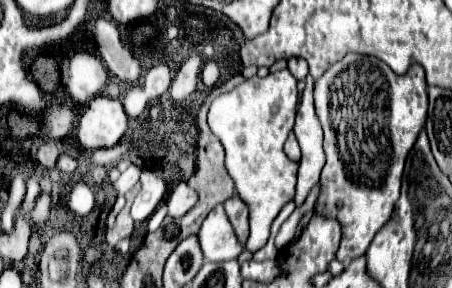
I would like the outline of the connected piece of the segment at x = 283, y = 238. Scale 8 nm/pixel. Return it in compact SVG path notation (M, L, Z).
M319 184L309 192L309 196L307 196L307 200L303 202L303 206L301 206L301 208L295 208L295 212L287 218L287 222L283 222L283 226L281 226L279 234L277 234L277 248L287 246L287 244L295 238L295 232L297 232L299 220L301 220L301 218L311 210L311 208L313 208L317 196L319 196Z

